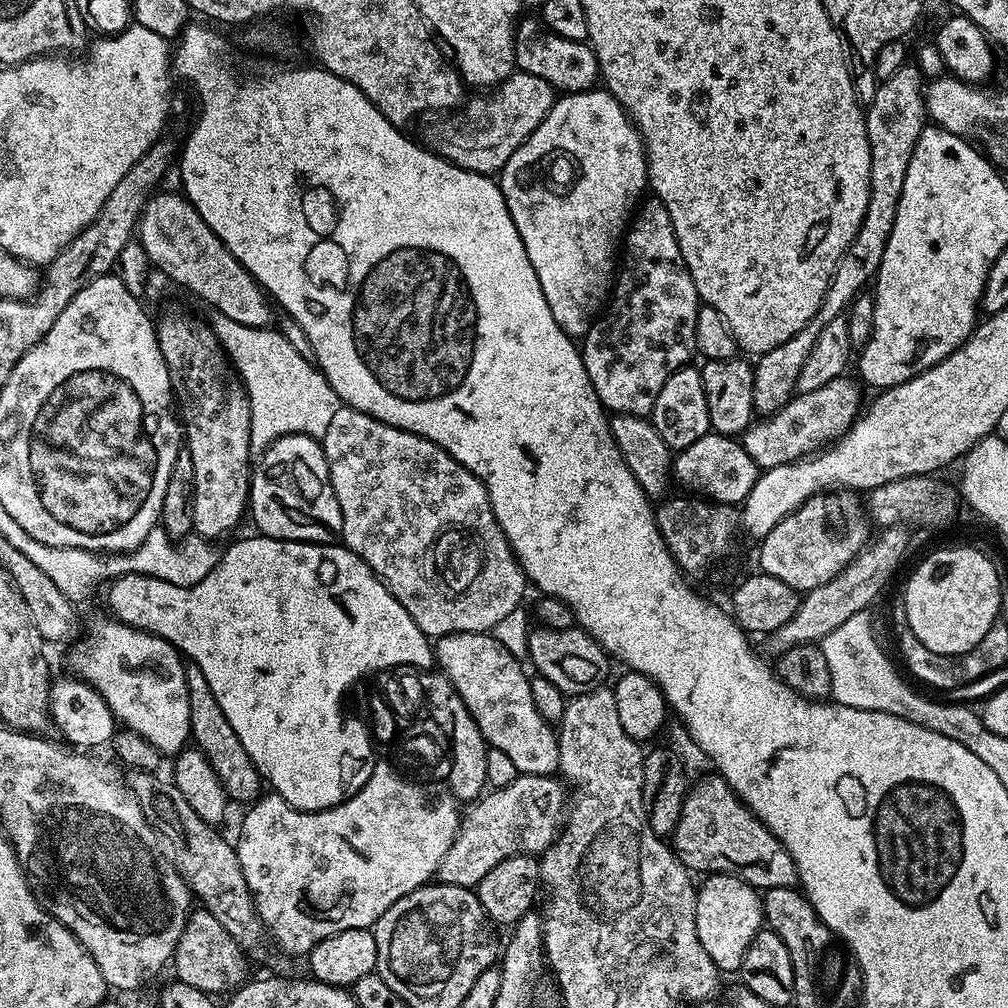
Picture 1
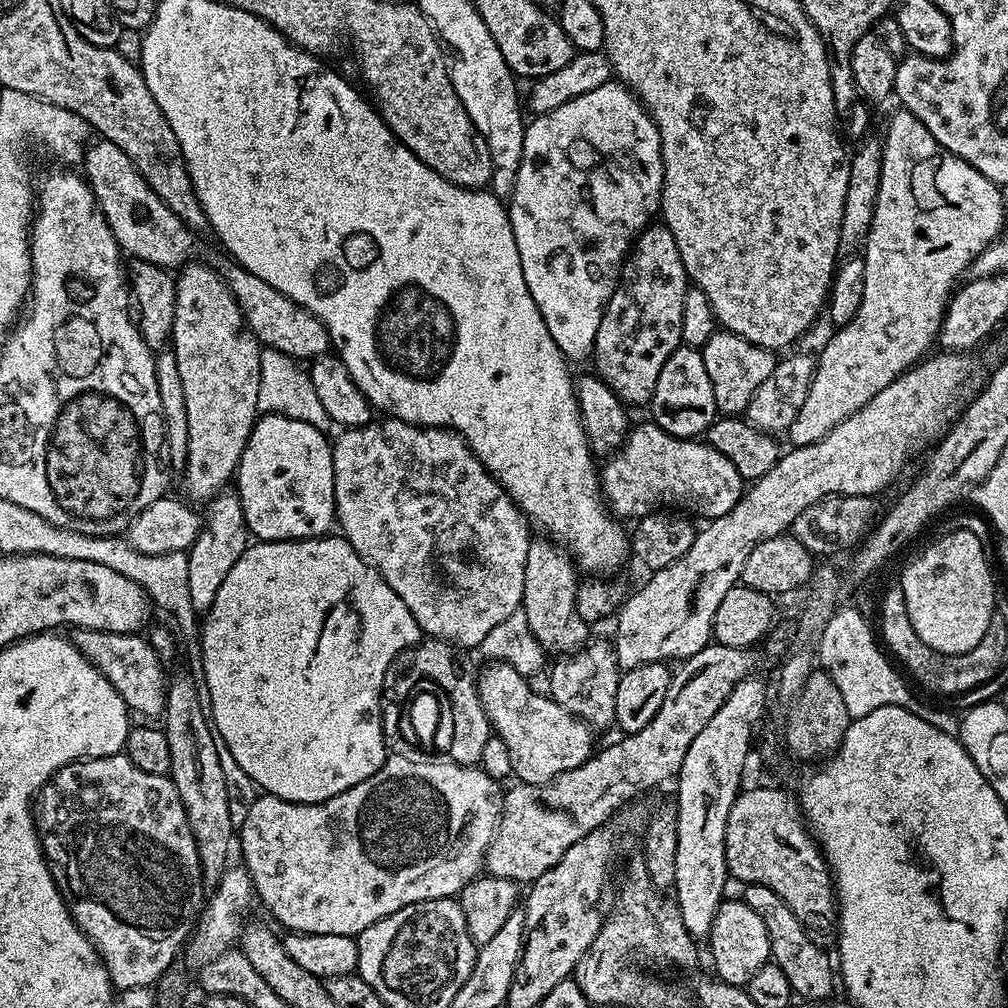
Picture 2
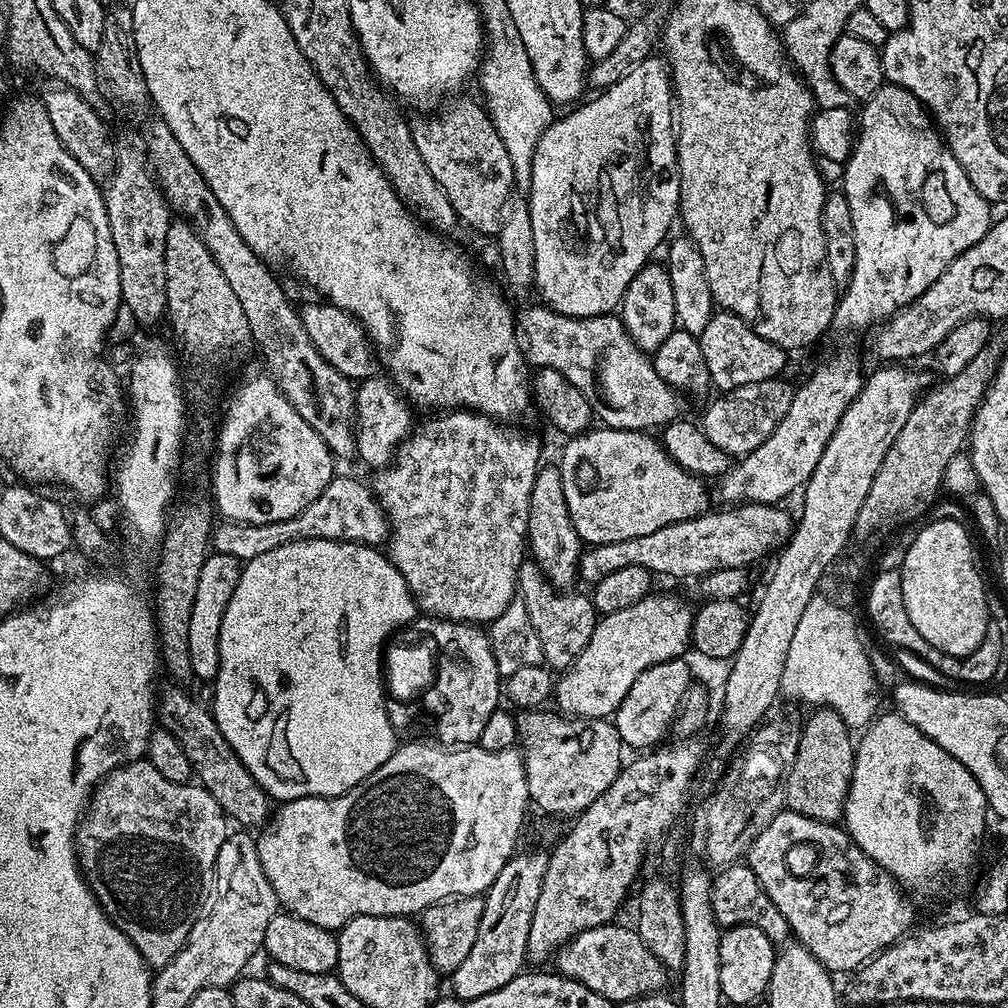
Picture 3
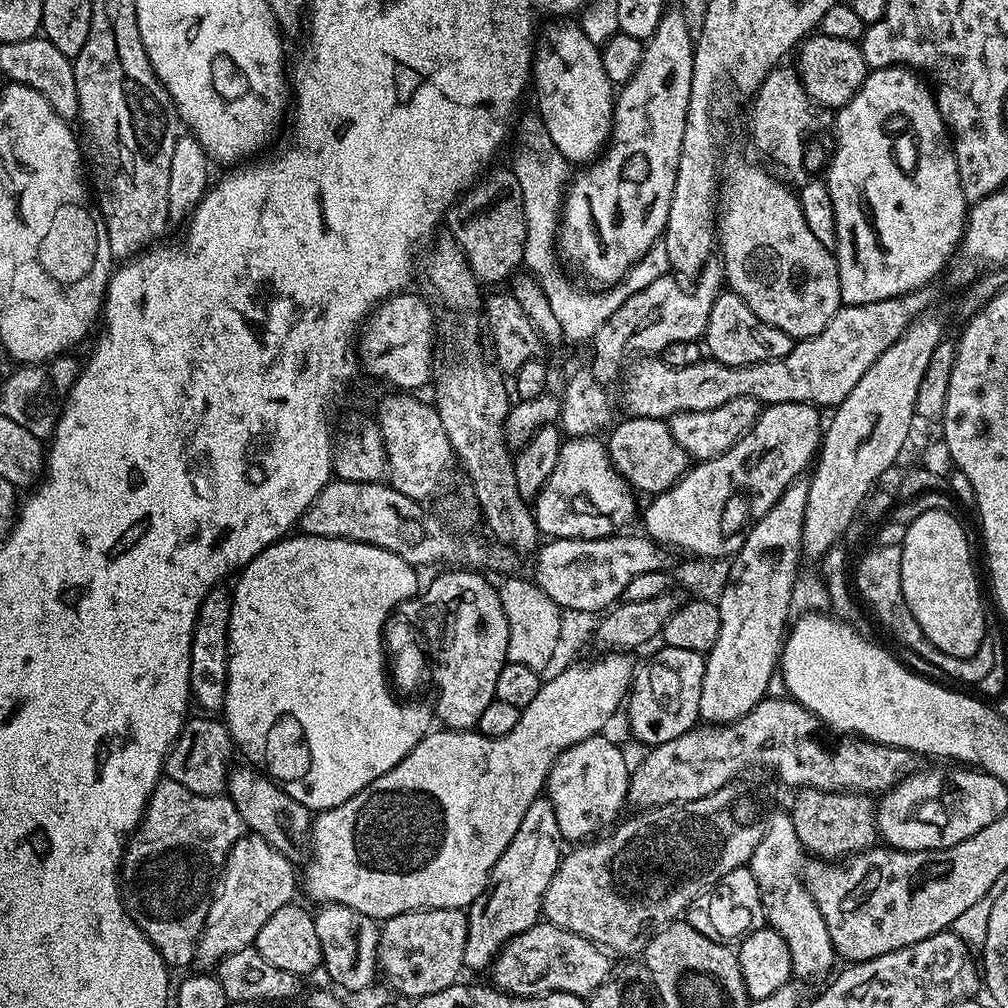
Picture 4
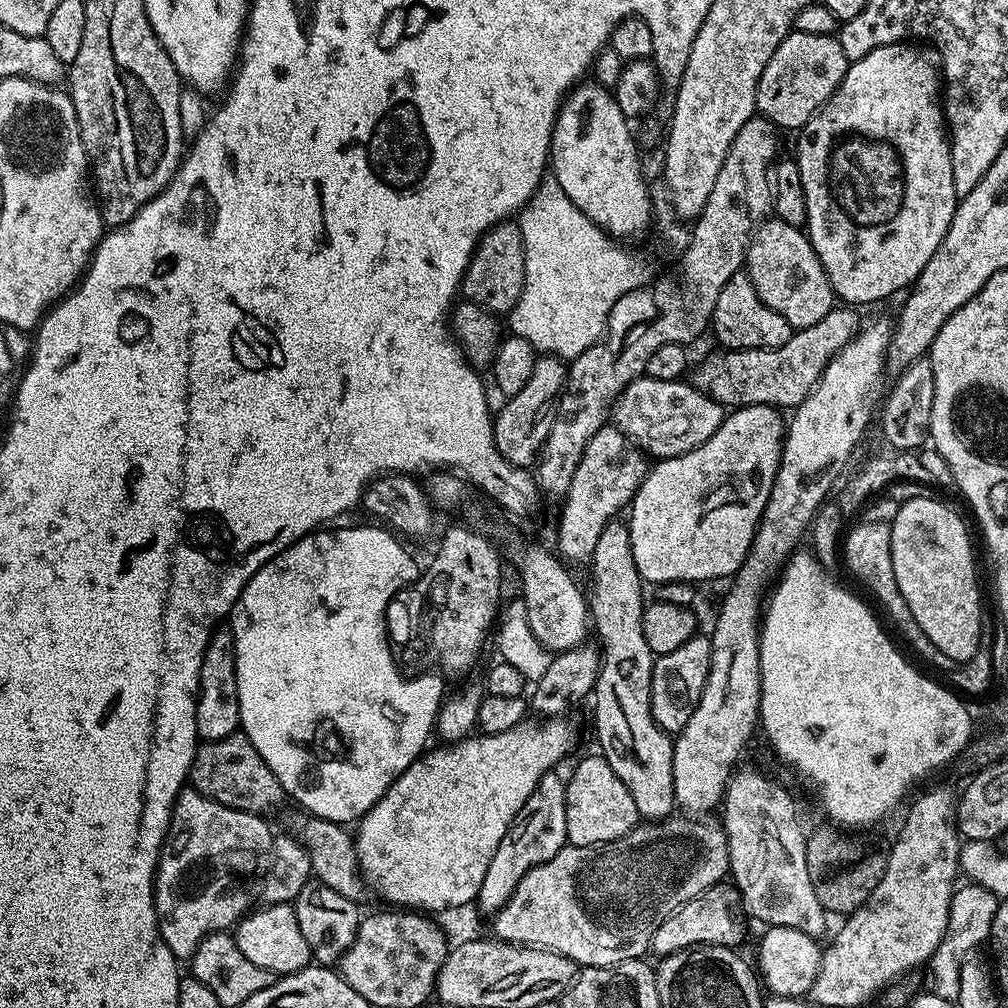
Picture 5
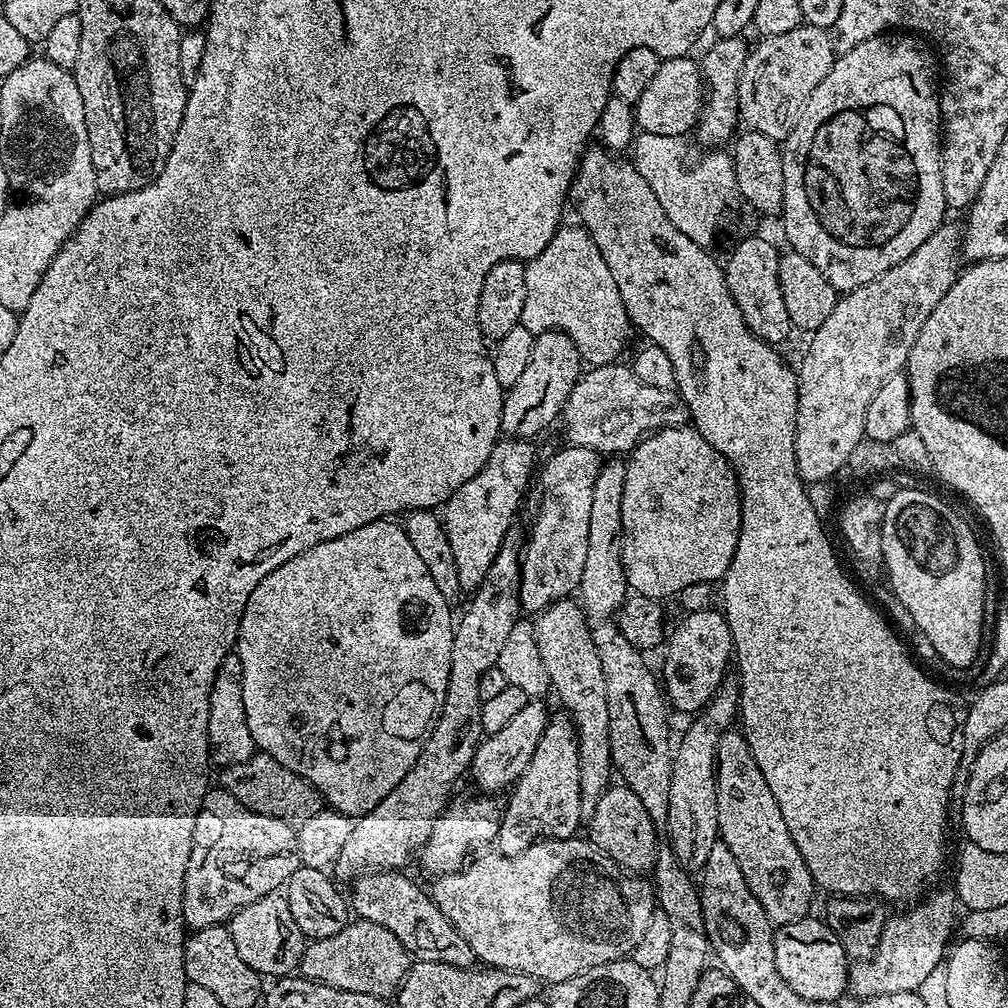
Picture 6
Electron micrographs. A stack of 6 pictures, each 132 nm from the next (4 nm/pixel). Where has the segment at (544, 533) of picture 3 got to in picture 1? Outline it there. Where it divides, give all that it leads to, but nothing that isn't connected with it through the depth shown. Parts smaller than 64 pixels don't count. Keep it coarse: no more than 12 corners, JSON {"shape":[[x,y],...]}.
{"shape":[[579,626],[528,633],[527,659],[565,697],[605,683],[610,657]]}

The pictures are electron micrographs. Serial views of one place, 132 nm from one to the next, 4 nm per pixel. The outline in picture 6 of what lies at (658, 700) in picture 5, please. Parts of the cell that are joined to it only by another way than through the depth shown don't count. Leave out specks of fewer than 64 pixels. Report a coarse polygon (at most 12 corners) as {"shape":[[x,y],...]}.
{"shape":[[715,607],[681,615],[662,688],[699,713],[723,687],[734,649]]}

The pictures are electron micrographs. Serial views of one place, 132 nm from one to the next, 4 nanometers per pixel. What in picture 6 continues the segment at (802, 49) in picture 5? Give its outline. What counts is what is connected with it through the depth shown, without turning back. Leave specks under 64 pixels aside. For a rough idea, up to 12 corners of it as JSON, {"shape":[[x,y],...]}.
{"shape":[[813,24],[765,36],[738,82],[740,120],[783,142],[838,53]]}

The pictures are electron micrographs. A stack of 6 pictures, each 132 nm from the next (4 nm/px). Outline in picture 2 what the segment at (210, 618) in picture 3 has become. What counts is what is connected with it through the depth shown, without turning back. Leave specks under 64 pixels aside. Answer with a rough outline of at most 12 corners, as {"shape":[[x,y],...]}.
{"shape":[[240,498],[207,501],[187,550],[190,598],[212,607],[250,543]]}

